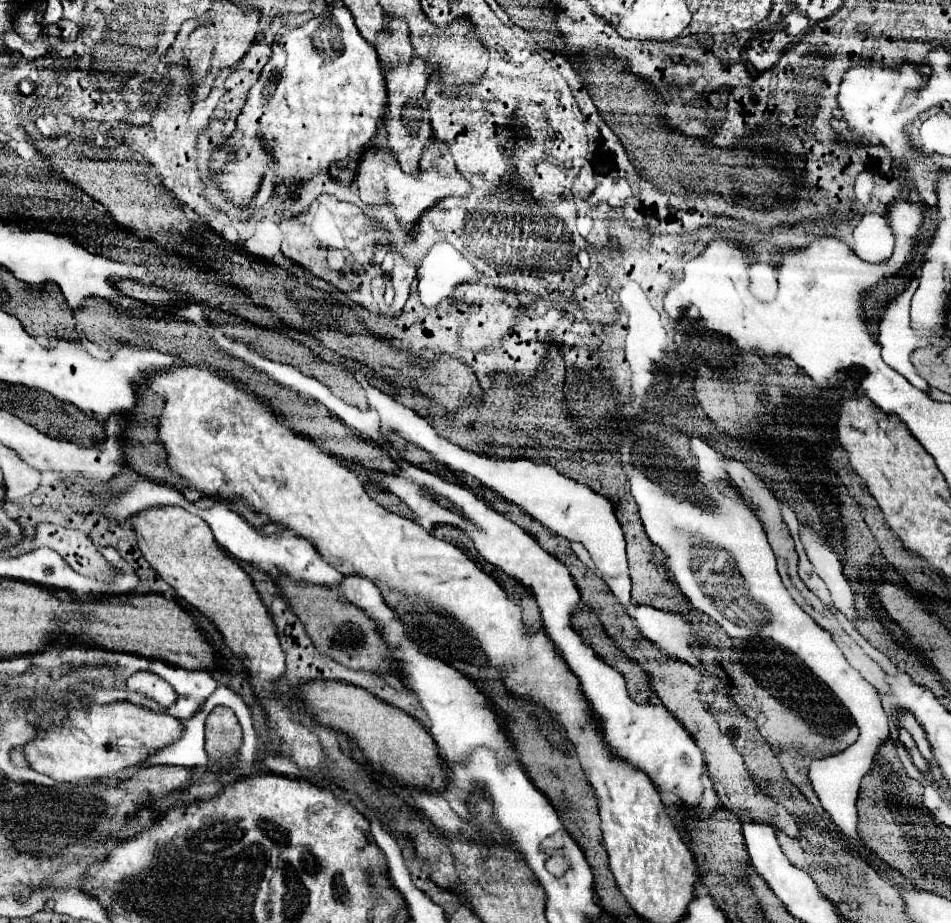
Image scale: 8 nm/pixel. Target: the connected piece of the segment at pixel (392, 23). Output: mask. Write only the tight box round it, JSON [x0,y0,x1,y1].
[375,17,415,69]

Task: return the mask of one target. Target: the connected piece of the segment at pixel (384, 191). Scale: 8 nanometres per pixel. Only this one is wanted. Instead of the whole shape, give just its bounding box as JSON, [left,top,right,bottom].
[355,123,473,223]

